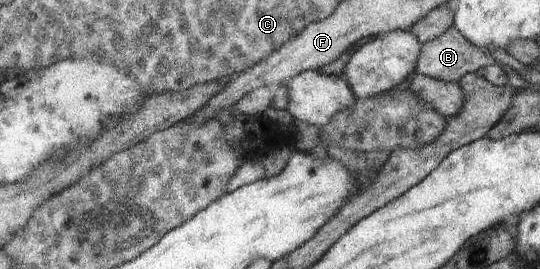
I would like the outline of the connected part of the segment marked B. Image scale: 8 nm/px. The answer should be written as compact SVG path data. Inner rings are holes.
M454 26L448 27L440 37L436 37L428 43L421 43L421 45L415 71L418 74L426 75L426 77L444 81L444 83L458 83L466 73L476 73L480 67L485 68L494 61L502 61L505 50L492 47L492 49L484 51L484 49L472 45Z

